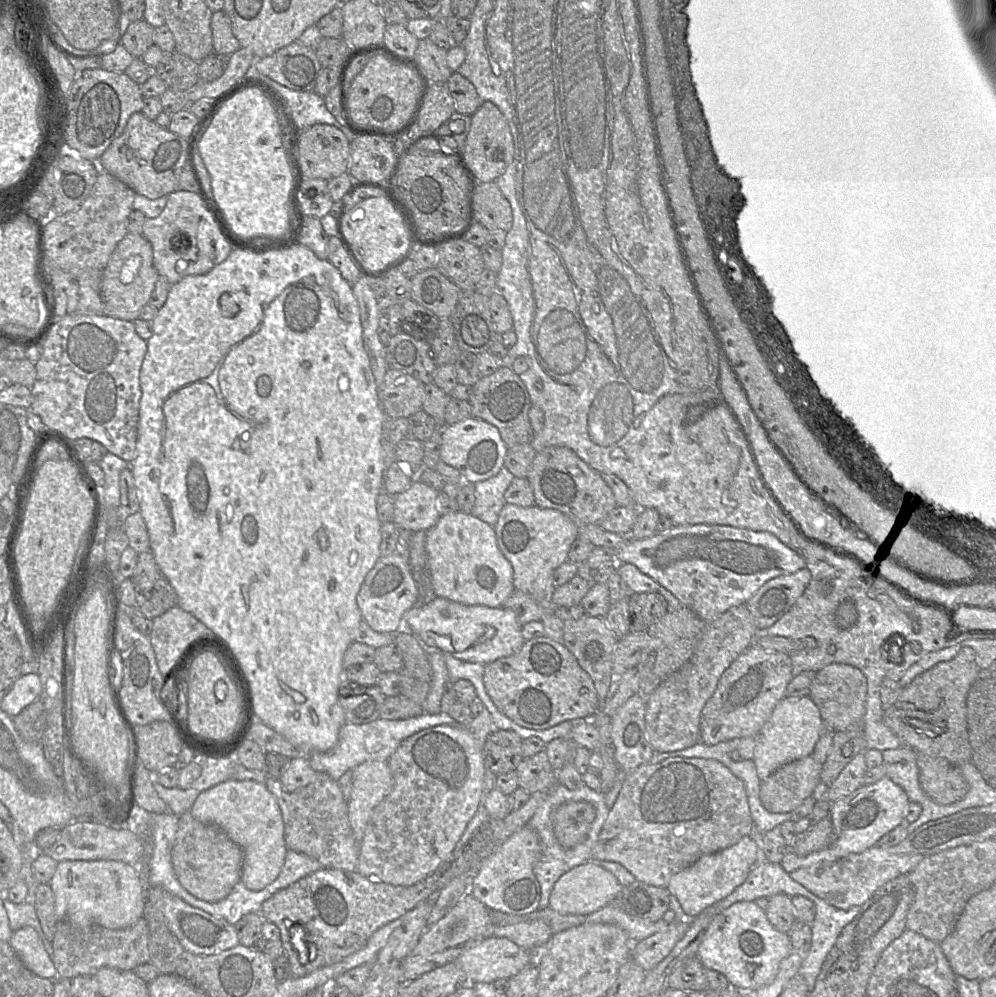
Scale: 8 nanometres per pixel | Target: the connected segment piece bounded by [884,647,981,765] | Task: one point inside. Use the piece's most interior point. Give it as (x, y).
(929, 715)

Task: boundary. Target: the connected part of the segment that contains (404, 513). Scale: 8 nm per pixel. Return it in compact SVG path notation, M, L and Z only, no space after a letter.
M414 478L405 491L393 496L393 522L400 530L428 531L442 515L438 494L439 491Z

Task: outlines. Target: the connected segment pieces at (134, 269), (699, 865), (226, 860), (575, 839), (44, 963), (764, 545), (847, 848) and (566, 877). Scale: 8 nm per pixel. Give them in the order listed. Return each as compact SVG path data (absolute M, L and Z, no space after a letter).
M127 233L117 244L102 271L100 295L103 315L126 321L139 319L141 309L148 304L159 275L153 266L150 243L142 234Z
M746 836L727 849L702 856L690 867L672 876L666 889L677 898L685 917L693 919L742 885L759 859L760 847L753 837Z
M187 811L178 818L171 862L176 878L185 890L199 900L214 903L226 898L240 881L243 852L222 830L197 821Z
M569 801L551 813L554 834L565 849L573 849L584 842L596 817L595 807L585 801Z
M25 926L14 931L9 943L32 973L52 981L58 980L54 963L38 933L32 927Z
M677 525L641 539L630 539L614 550L618 563L629 563L668 590L683 607L690 609L704 622L718 618L732 607L746 604L768 580L789 575L805 567L804 559L784 545L776 536L765 531L753 531L725 525Z
M887 776L875 784L861 786L850 796L832 803L829 817L833 825L833 844L830 847L848 853L861 853L874 847L884 835L905 823L909 803L906 792Z
M595 862L578 865L563 874L555 883L549 898L549 907L560 914L591 914L609 904L622 885L616 877Z

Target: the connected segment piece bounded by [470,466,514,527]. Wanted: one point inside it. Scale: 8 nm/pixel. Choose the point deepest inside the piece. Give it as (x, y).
(489, 494)

